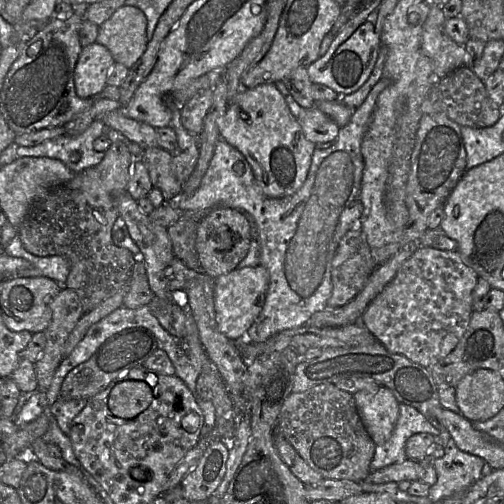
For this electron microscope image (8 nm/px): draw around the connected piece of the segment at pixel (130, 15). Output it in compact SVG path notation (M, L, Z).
M123 5L99 25L97 41L105 46L115 62L130 69L148 45L147 18L135 6Z

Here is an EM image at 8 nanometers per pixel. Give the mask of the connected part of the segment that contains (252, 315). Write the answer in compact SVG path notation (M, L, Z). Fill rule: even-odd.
M261 264L253 267L236 268L215 279L214 310L217 327L231 340L241 340L260 314L267 296L270 276Z

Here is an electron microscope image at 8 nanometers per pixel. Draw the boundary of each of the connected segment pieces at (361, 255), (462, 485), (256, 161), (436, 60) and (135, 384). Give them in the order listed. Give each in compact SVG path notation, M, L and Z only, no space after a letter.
M349 230L341 239L332 262L332 295L327 307L349 303L364 288L375 269L372 249L362 230Z
M451 437L444 449L444 456L433 461L437 482L430 487L428 498L432 502L461 493L483 477L484 459L460 450Z
M275 83L261 84L235 96L220 124L220 139L239 150L249 162L265 195L293 195L305 182L316 144L309 141Z
M432 5L423 25L422 50L433 62L436 80L441 80L462 66L471 68L473 64L465 46L457 44L446 34L446 20L443 8Z
M125 379L112 387L107 405L115 417L133 419L148 408L152 398L152 390L145 381Z

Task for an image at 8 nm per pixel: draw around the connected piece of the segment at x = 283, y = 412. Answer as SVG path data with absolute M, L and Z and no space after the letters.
M319 384L303 392L292 392L284 401L278 416L278 432L292 445L308 465L325 479L363 482L371 472L370 463L376 444L359 416L352 394L334 384Z

